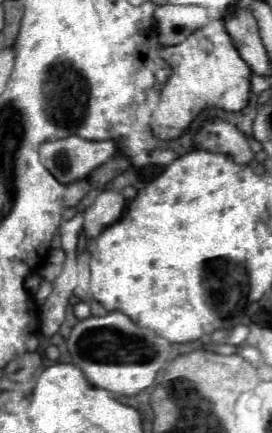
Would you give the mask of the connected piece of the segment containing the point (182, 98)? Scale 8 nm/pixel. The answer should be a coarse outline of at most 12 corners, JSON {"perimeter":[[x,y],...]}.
{"perimeter":[[222,18],[160,50],[172,66],[152,132],[172,140],[200,110],[242,110],[250,68]]}

